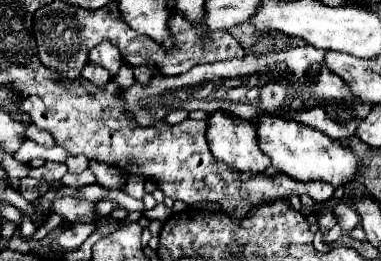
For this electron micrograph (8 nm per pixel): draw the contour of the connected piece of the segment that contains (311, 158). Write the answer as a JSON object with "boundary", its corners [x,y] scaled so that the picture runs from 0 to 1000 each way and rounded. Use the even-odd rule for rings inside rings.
{"boundary":[[[682,441],[667,464],[667,479],[677,502],[672,533],[682,556],[682,579],[693,579],[693,594],[709,602],[714,632],[735,663],[782,693],[856,693],[877,716],[898,716],[929,693],[940,625],[945,625],[940,594],[913,563],[898,563],[887,540],[871,540],[866,525],[856,525],[845,502],[798,487],[793,471],[777,471],[777,464],[709,448],[709,441]]]}

